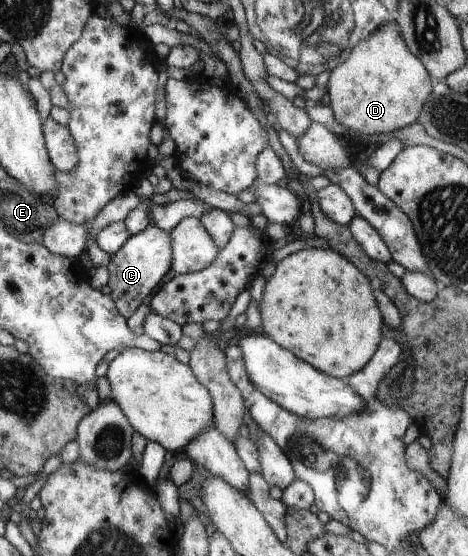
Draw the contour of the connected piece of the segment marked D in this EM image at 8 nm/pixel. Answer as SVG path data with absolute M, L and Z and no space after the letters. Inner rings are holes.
M391 20L362 39L352 49L347 60L331 70L325 102L333 110L335 120L353 133L365 136L393 134L396 130L418 122L427 98L436 89L437 84L427 72L425 65L407 48L399 32L399 25L395 20Z

